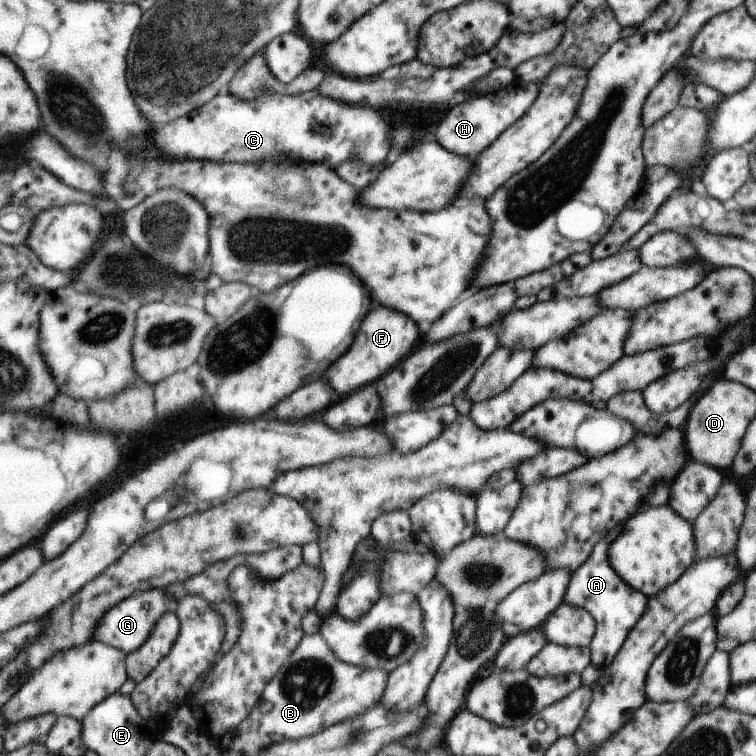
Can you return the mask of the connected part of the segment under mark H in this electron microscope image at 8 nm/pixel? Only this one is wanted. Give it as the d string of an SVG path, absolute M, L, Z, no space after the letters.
M516 79L499 90L475 95L467 102L453 102L451 110L439 120L435 130L435 141L445 150L458 154L463 158L475 159L477 154L511 126L537 98L538 85L536 83L523 83Z

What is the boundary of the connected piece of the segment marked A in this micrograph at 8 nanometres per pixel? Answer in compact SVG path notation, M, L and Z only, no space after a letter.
M620 523L613 530L609 530L607 536L594 546L589 559L583 561L581 566L571 572L570 584L566 590L566 596L563 597L563 603L581 607L594 617L594 621L597 623L596 632L587 647L590 650L590 665L601 671L614 660L615 654L623 646L627 634L645 612L647 604L647 596L642 591L633 590L628 584L625 584L610 566L610 556L608 555L610 546L621 532L621 528L623 526Z

